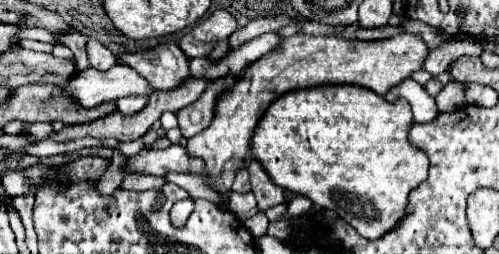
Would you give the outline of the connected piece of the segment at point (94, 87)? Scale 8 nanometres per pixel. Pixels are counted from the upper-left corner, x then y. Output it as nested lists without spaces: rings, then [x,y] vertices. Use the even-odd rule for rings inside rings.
[[[117,63],[109,71],[77,71],[75,79],[63,89],[65,95],[73,97],[87,109],[121,97],[149,97],[155,91],[147,79],[123,63]]]

